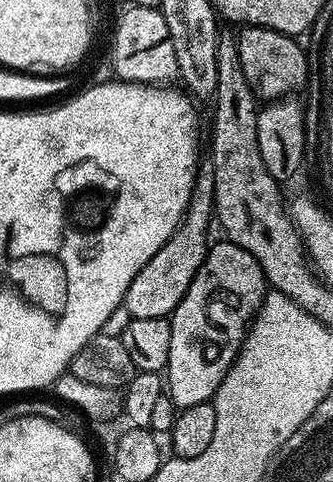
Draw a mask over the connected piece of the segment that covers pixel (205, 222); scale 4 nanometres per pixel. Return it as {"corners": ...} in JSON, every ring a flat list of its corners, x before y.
{"corners":[[206,174,199,175,198,182,194,186,194,198,192,210,187,211,178,229,156,250,156,254,136,274,132,286,128,286,124,301,125,311,130,311,133,318,160,318,169,317,174,307,184,298,188,286,192,286,192,278,196,278,196,270,204,262,208,251,208,239,206,235,212,228,212,201,214,199,214,186,211,177]]}

